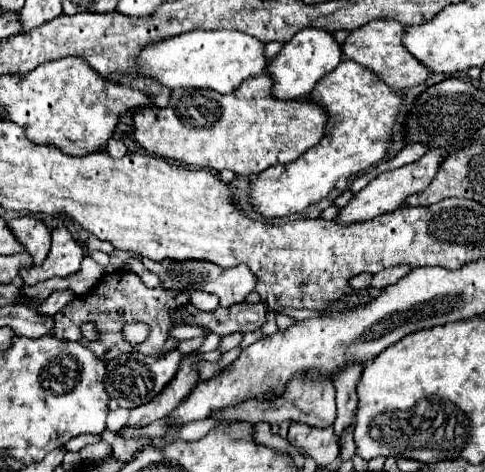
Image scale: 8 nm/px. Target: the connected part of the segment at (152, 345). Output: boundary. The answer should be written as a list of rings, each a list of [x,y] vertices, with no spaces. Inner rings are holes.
[[[117,269],[113,273],[107,273],[101,277],[101,281],[85,295],[77,295],[67,307],[63,307],[55,317],[55,325],[53,325],[53,337],[59,339],[67,339],[67,341],[77,341],[83,347],[89,347],[89,351],[99,357],[99,359],[115,359],[119,353],[131,353],[131,351],[141,351],[143,355],[151,355],[151,357],[159,357],[171,349],[177,349],[177,339],[173,339],[169,335],[169,331],[175,327],[171,323],[171,315],[175,315],[175,311],[179,311],[179,307],[185,307],[189,303],[189,295],[183,291],[173,291],[173,289],[165,289],[165,287],[155,287],[149,289],[135,273],[127,271],[127,269]],[[119,307],[123,307],[123,321],[143,321],[151,327],[151,335],[147,341],[135,345],[135,347],[123,347],[123,337],[121,337],[121,327],[123,321],[113,321],[113,311],[117,311]],[[83,321],[93,321],[99,331],[101,337],[99,341],[87,341],[81,335],[79,325]]]

